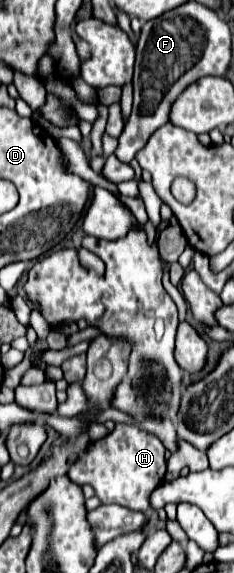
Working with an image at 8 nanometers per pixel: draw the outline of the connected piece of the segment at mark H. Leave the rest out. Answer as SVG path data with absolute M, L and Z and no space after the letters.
M117 423L115 429L103 439L91 441L91 445L87 445L87 449L75 459L69 477L77 485L91 485L103 503L117 503L133 511L147 513L151 489L163 481L167 472L166 459L170 456L171 452L166 451L157 435L135 425Z

